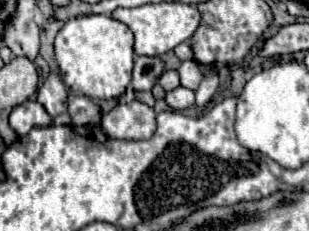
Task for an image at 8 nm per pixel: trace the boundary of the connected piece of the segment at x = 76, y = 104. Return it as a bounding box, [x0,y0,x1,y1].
[68,94,102,126]

